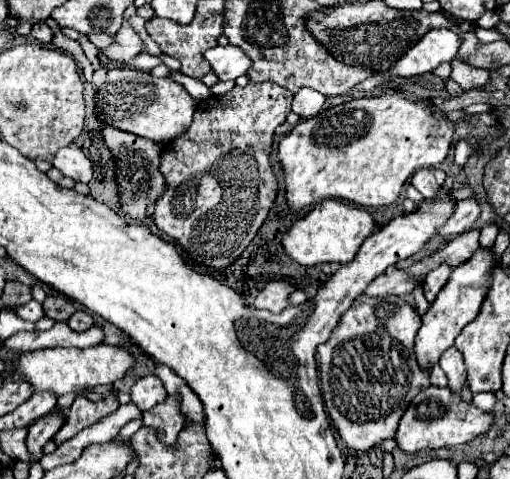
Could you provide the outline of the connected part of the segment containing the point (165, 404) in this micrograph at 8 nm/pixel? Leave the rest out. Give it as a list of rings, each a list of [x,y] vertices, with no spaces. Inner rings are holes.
[[[168,395],[162,403],[144,411],[142,417],[144,417],[144,425],[154,427],[158,433],[158,439],[166,445],[174,445],[178,431],[184,427],[184,417],[180,413],[176,395]]]

